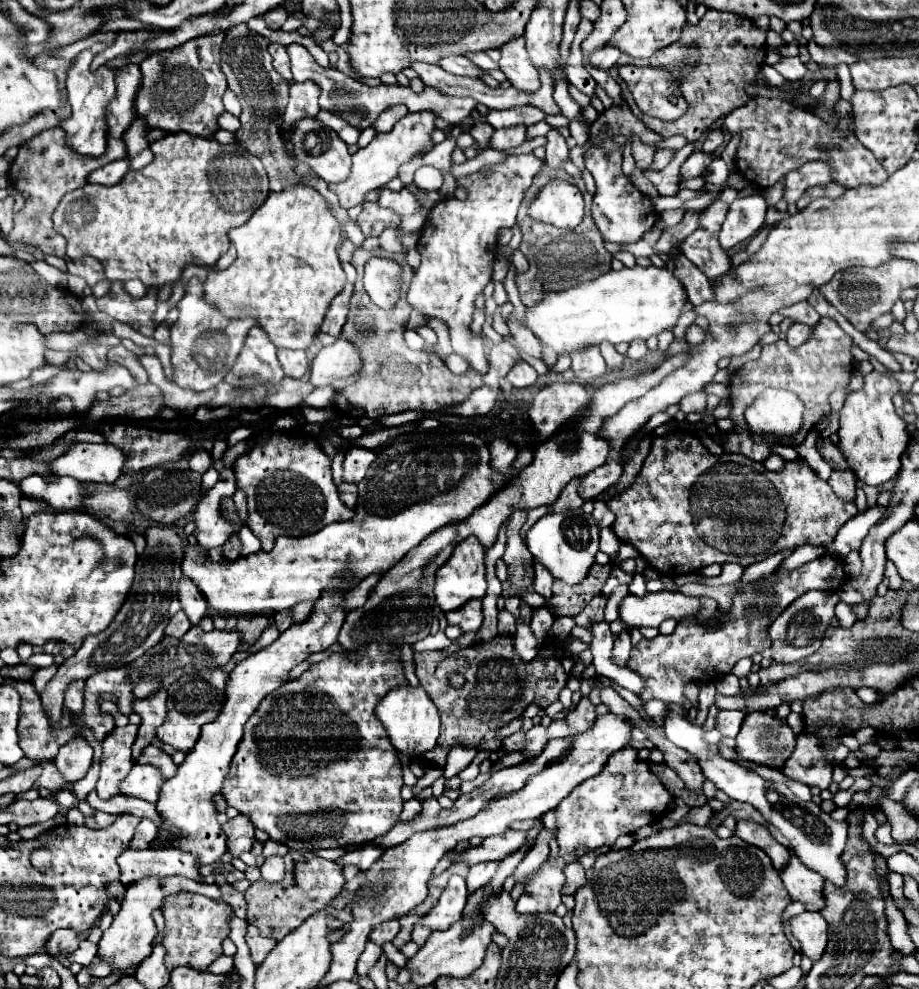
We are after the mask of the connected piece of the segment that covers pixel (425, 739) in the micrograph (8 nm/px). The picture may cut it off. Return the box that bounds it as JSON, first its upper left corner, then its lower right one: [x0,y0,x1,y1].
[375,687,439,757]

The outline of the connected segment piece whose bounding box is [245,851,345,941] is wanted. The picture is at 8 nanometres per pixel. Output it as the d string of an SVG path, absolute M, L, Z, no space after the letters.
M289 851L283 859L287 873L281 883L267 883L265 879L259 879L245 891L247 923L255 925L263 937L273 937L275 941L283 939L283 935L299 927L303 919L315 915L315 911L331 903L331 899L337 897L345 885L343 867L339 867L335 861L321 859L311 851Z

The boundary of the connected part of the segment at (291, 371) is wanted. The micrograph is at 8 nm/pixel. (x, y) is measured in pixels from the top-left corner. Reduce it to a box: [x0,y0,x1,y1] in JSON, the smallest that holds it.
[277,349,309,379]

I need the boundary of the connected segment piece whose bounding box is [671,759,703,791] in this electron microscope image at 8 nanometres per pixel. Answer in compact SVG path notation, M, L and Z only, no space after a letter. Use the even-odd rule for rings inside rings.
M695 759L691 761L685 761L685 763L679 763L679 765L671 765L677 775L685 781L687 789L693 789L693 791L701 791L701 783L703 783L703 773L701 773L701 767L697 763L693 763Z

